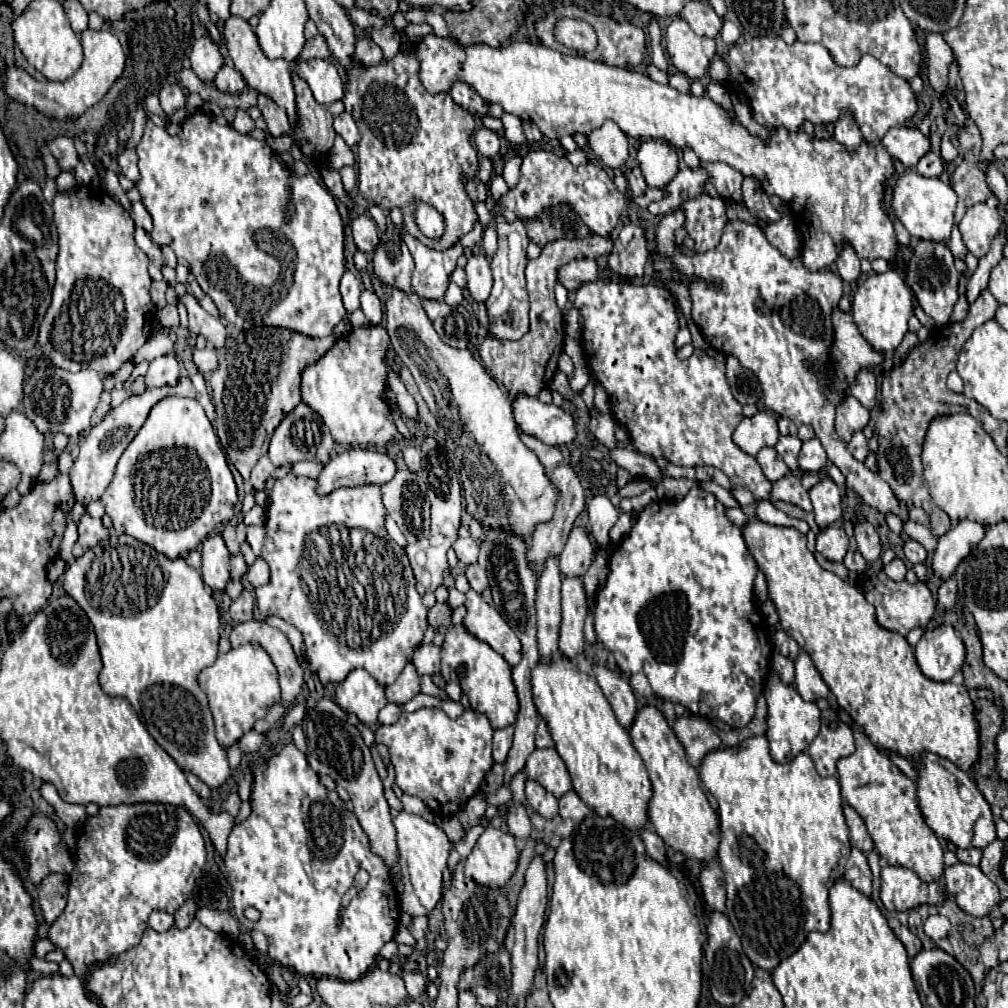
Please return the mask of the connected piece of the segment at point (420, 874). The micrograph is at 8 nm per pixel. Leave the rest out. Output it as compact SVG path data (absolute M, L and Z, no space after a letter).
M401 810L393 824L397 828L399 863L405 892L401 894L401 908L411 916L427 916L435 904L441 900L441 874L447 868L447 856L451 852L451 842L437 824L429 824L421 816Z

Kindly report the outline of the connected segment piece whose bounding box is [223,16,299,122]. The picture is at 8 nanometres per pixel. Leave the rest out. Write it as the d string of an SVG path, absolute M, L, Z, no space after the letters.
M233 16L227 18L225 28L223 28L223 36L225 36L225 42L227 42L227 50L231 54L231 60L233 60L235 68L243 74L245 82L253 90L269 96L277 106L285 106L289 120L291 122L297 122L299 116L297 116L297 106L295 106L295 92L293 92L293 82L291 82L293 72L291 72L289 62L285 62L285 60L269 60L261 52L253 28L243 18L233 18Z

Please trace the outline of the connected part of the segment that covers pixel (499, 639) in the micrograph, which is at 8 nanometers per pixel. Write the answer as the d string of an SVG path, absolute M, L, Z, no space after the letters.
M475 590L467 592L467 608L469 612L463 620L467 630L487 642L511 666L517 666L517 662L521 662L521 642L501 614L497 614L497 610L493 610L493 606L489 606Z

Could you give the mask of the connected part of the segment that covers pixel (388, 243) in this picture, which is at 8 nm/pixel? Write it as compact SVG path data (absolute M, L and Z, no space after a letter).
M389 228L385 234L381 234L381 242L373 256L373 268L385 286L411 290L413 258L405 242L401 242L401 232L395 228Z

